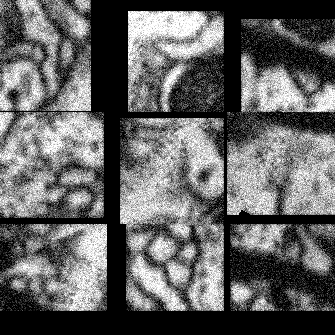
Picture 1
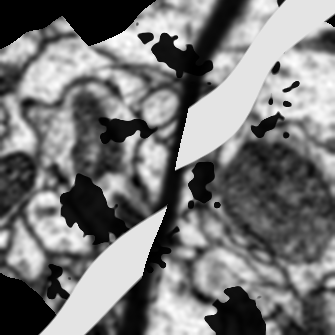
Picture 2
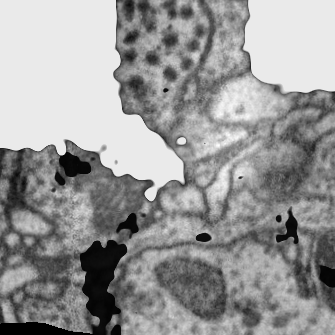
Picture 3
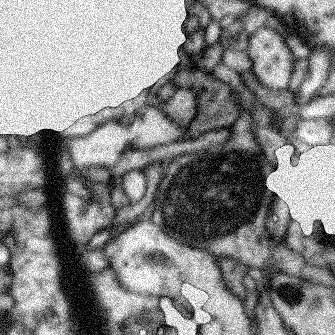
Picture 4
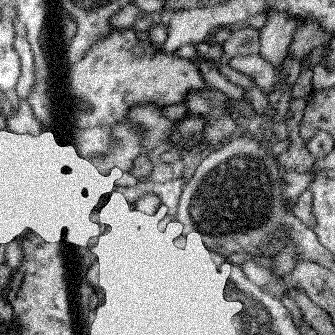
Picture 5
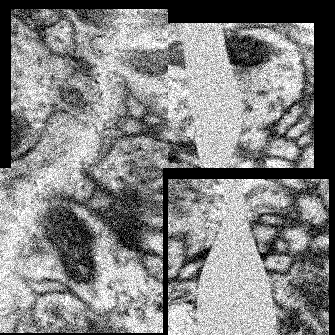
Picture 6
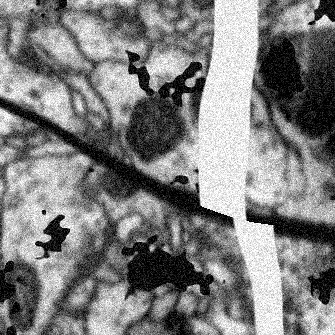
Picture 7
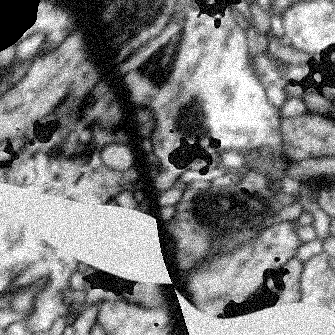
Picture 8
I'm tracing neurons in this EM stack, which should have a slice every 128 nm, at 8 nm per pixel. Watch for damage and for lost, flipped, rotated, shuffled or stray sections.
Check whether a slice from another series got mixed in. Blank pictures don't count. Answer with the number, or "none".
2

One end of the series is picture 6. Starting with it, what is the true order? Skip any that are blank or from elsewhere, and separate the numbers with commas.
6, 7, 8, 5, 4, 1, 3

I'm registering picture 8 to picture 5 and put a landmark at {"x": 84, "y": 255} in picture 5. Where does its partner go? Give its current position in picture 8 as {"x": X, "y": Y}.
{"x": 117, "y": 179}

